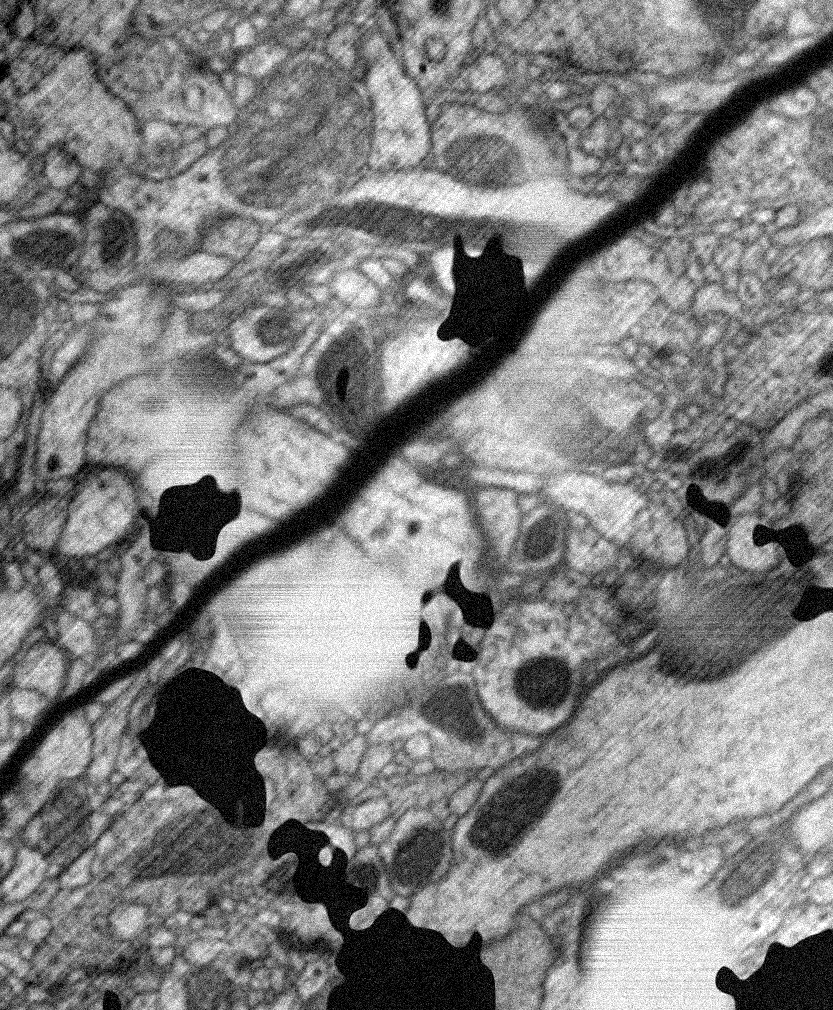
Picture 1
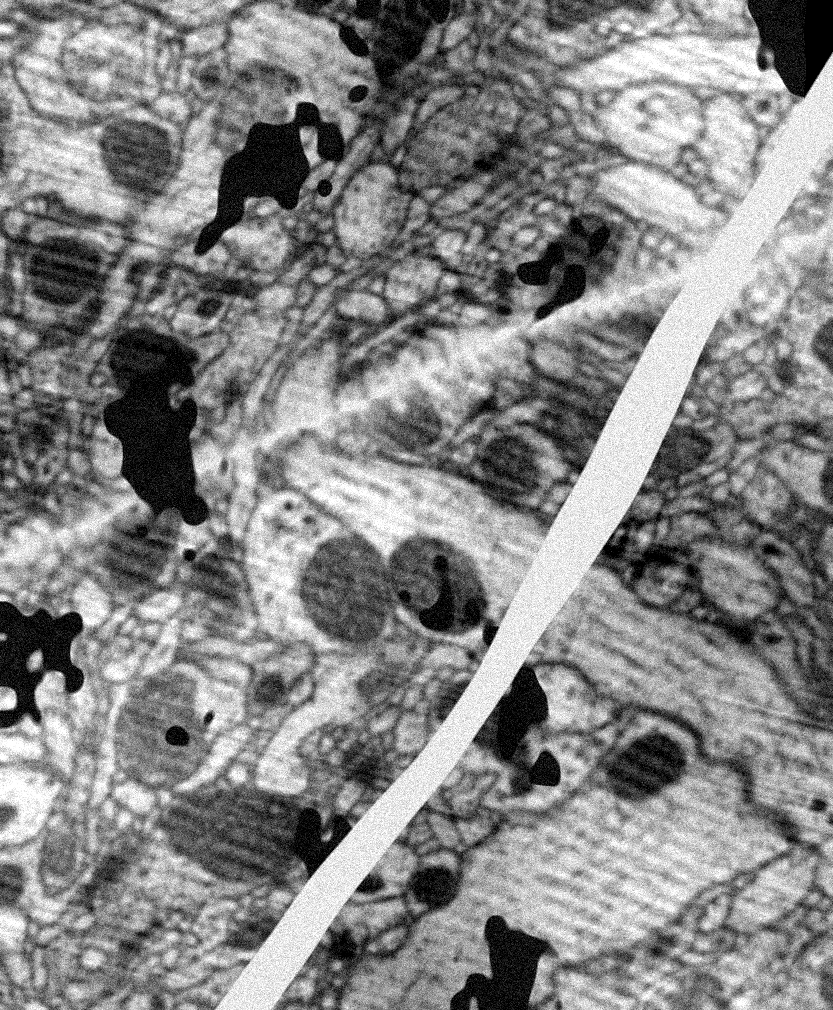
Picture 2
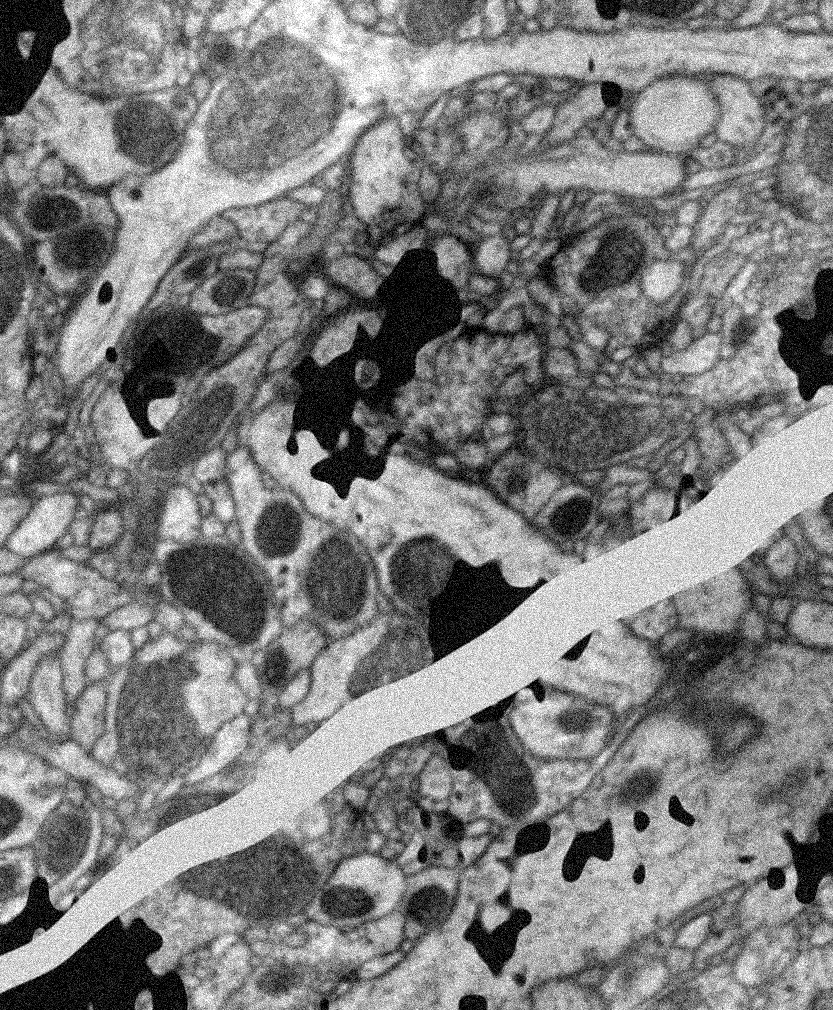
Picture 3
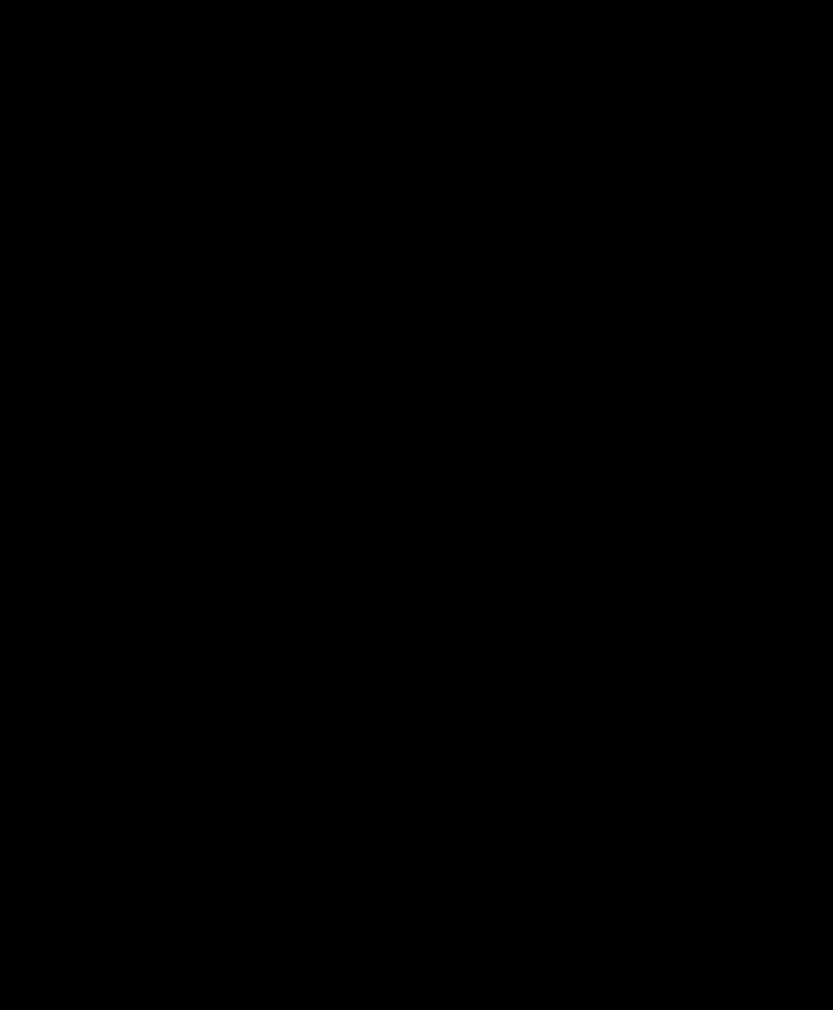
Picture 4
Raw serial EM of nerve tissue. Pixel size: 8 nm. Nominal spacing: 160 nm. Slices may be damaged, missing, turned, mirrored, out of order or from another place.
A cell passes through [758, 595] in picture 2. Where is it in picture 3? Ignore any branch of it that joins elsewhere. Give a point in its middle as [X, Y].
[710, 592]

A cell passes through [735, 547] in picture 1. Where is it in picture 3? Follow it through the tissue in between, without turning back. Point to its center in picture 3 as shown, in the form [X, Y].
[813, 623]

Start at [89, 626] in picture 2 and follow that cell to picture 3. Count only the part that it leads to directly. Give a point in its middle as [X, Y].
[91, 596]

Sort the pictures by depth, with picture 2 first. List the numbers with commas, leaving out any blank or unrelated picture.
2, 3, 1

